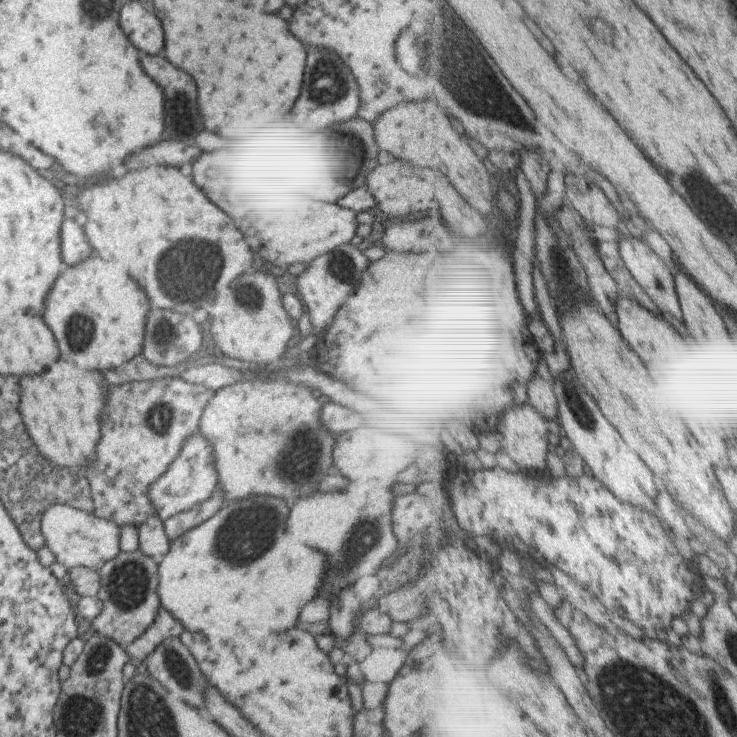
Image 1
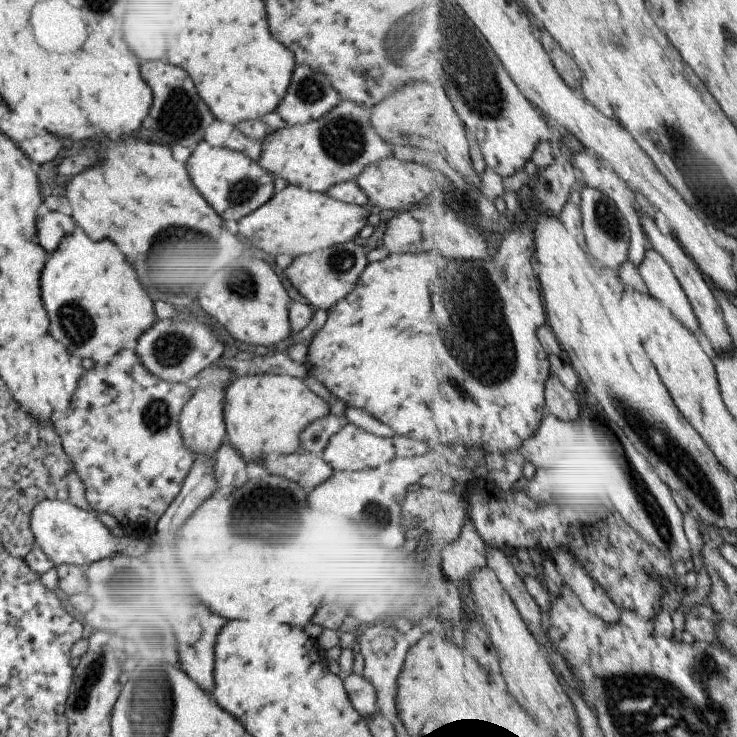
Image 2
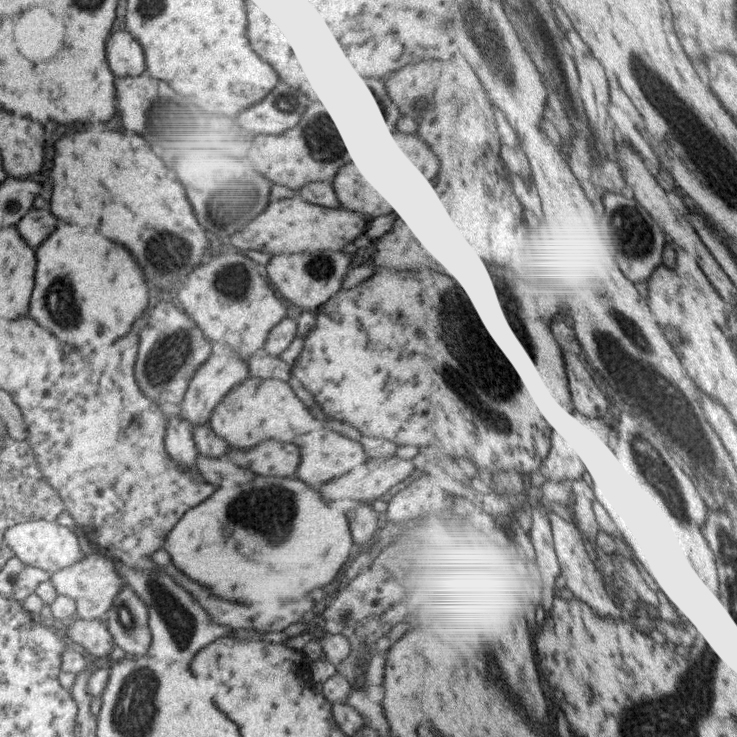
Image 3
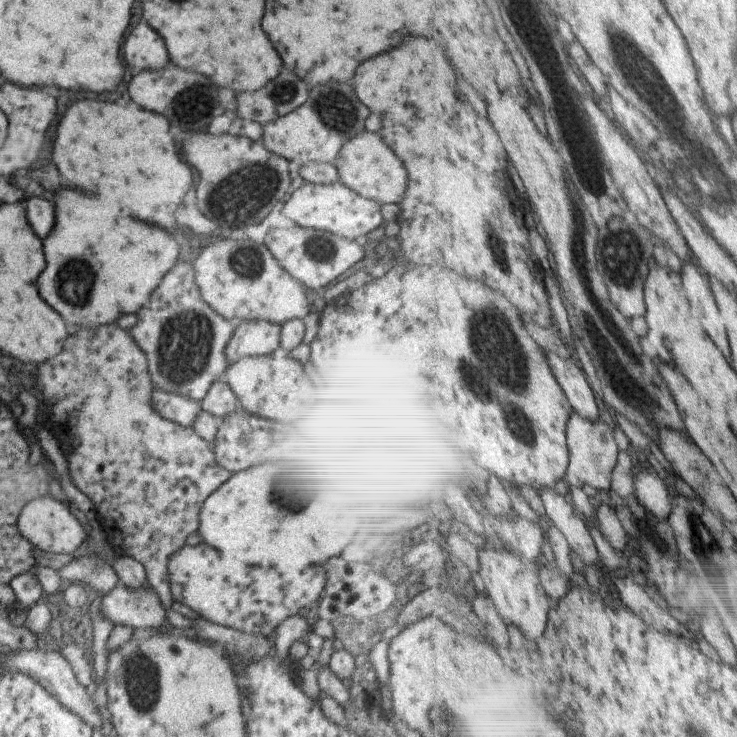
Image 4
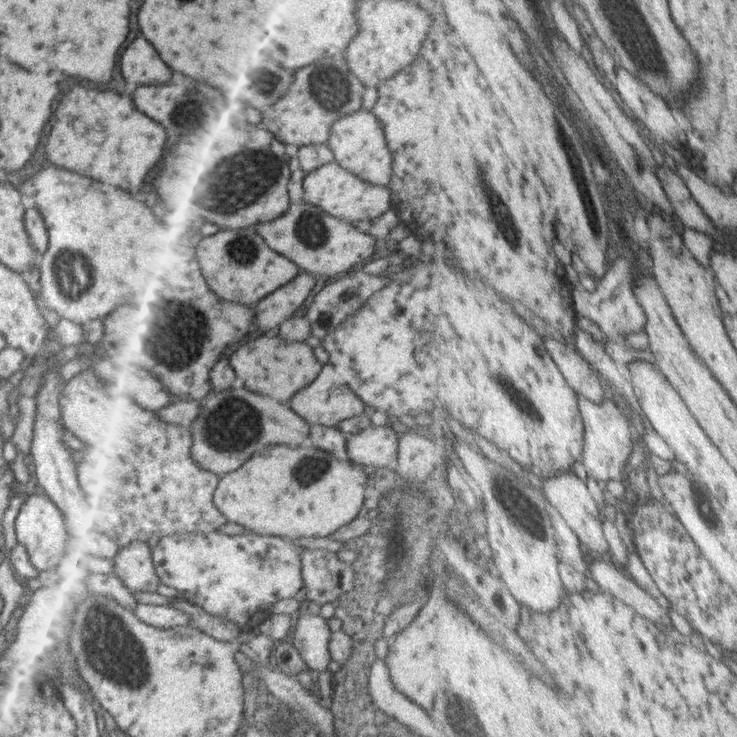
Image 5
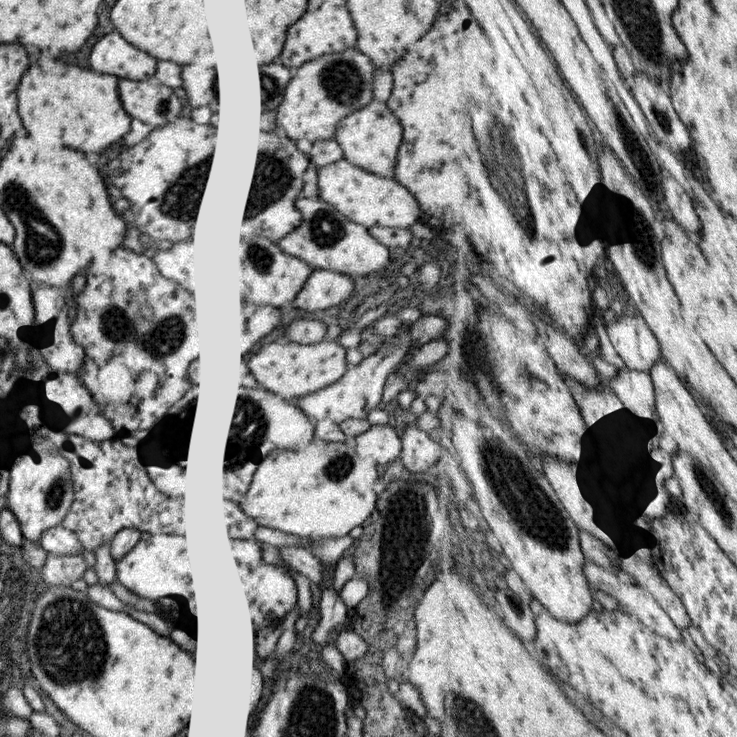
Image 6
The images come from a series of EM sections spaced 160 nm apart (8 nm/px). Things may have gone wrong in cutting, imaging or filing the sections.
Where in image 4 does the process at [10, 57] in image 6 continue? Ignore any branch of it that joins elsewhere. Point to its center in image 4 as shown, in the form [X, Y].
[29, 117]

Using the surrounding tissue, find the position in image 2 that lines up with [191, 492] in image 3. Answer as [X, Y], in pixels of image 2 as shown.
[211, 478]

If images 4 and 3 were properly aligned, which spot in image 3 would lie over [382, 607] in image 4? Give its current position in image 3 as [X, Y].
[371, 615]

